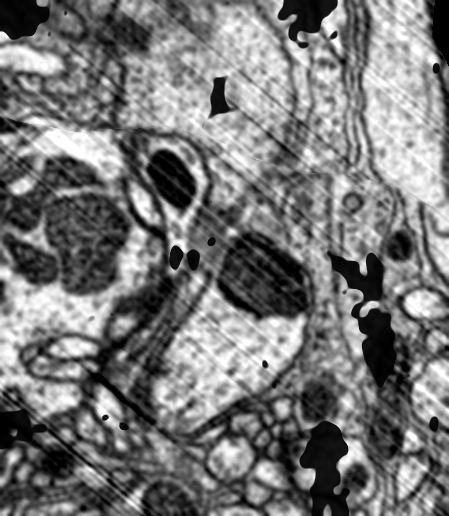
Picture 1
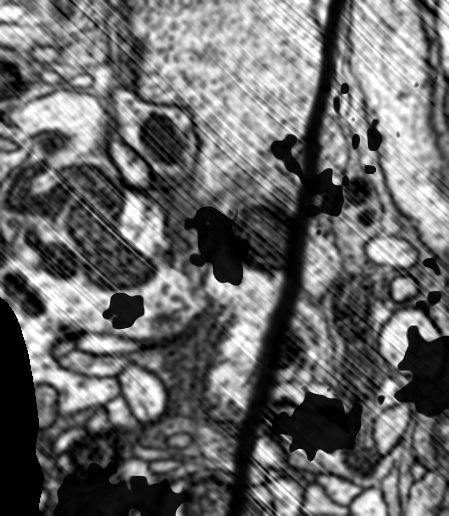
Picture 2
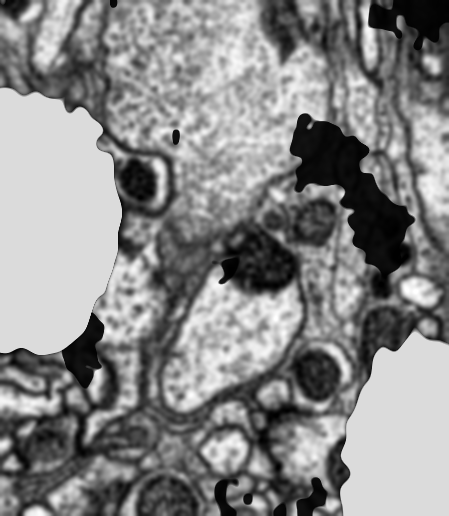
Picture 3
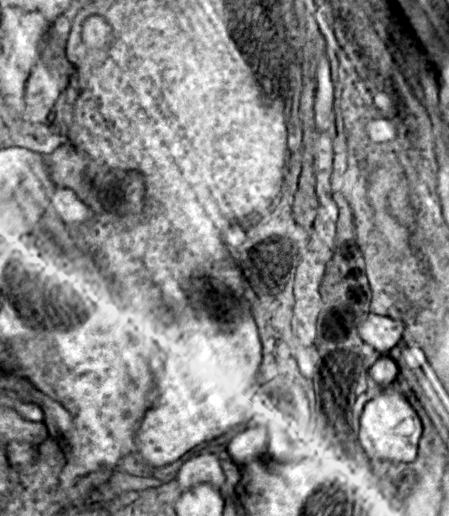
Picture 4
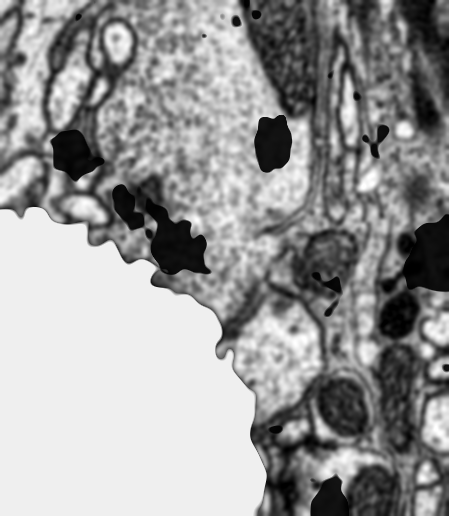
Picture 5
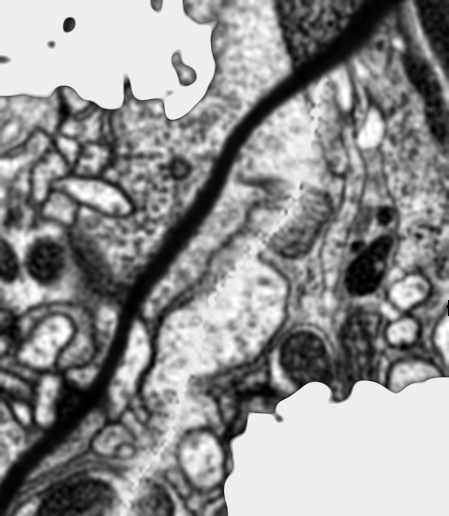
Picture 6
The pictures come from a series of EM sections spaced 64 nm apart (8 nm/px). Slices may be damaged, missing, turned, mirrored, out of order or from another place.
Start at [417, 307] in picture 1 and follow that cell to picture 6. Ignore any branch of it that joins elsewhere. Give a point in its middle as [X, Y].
[411, 290]

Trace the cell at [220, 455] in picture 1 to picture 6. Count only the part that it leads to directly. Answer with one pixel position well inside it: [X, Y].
[203, 458]

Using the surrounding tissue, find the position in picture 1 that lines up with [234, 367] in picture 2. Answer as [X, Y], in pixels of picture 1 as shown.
[186, 376]

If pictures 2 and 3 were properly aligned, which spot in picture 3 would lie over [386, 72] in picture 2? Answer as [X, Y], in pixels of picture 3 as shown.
[429, 111]

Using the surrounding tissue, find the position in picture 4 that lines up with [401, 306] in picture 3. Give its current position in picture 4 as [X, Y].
[358, 345]

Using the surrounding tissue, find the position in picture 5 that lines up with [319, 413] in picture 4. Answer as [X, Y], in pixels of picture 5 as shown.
[382, 406]

